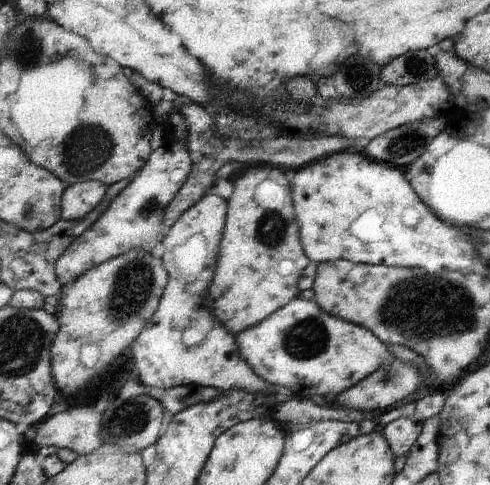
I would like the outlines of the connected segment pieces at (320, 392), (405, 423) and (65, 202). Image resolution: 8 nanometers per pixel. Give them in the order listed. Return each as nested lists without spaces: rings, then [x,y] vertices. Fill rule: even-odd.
[[[294,298],[289,304],[274,312],[259,324],[235,335],[235,344],[239,356],[248,367],[268,385],[277,385],[289,389],[294,395],[302,398],[312,396],[339,396],[342,392],[358,385],[364,378],[373,374],[394,356],[370,330],[327,314],[314,301]]]
[[[400,418],[381,427],[381,432],[392,448],[395,458],[415,450],[421,432],[420,423],[412,423],[409,418]]]
[[[99,181],[75,183],[66,188],[61,201],[61,220],[76,221],[96,209],[107,196],[110,186]]]

